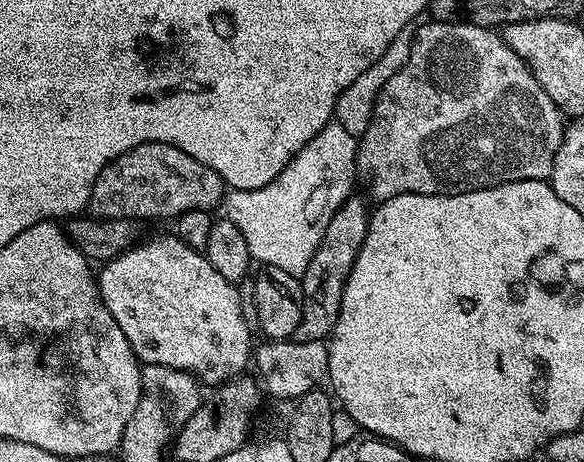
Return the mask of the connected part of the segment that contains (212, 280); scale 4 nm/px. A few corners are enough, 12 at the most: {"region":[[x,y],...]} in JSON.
{"region":[[168,234],[97,272],[143,364],[203,382],[253,356],[236,285]]}

